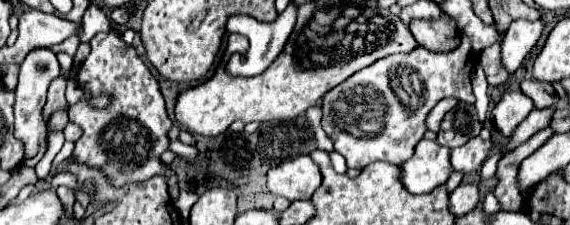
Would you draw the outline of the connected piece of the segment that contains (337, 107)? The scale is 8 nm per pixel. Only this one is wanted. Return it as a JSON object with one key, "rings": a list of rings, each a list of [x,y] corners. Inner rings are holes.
{"rings":[[[461,42],[449,52],[429,52],[417,46],[409,54],[385,56],[373,62],[373,66],[349,76],[323,96],[321,126],[335,150],[345,156],[347,168],[365,168],[377,160],[401,166],[401,162],[413,156],[417,142],[427,132],[425,116],[439,100],[457,98],[467,104],[475,102],[471,90],[473,66],[475,52],[471,42]],[[401,72],[407,72],[407,76],[401,76]],[[393,86],[413,86],[413,98],[397,98]],[[413,102],[417,102],[417,110],[413,110]]]}

